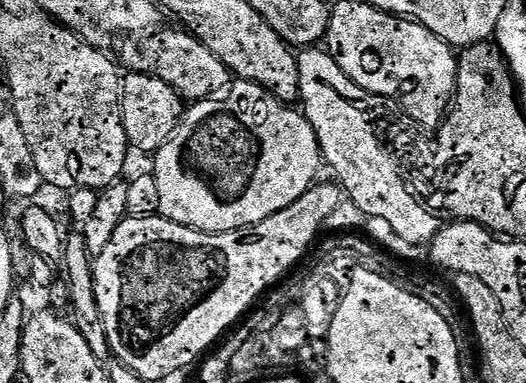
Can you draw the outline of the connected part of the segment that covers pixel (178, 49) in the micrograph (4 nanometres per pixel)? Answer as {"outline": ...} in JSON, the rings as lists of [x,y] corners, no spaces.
{"outline":[[[176,27],[177,29],[163,28],[125,39],[121,43],[125,44],[120,48],[119,63],[123,67],[125,64],[128,72],[141,72],[162,78],[162,82],[166,82],[166,86],[173,88],[185,102],[204,100],[207,96],[212,96],[215,92],[229,87],[228,68],[201,40],[196,39],[191,32],[181,30],[179,27]]]}

